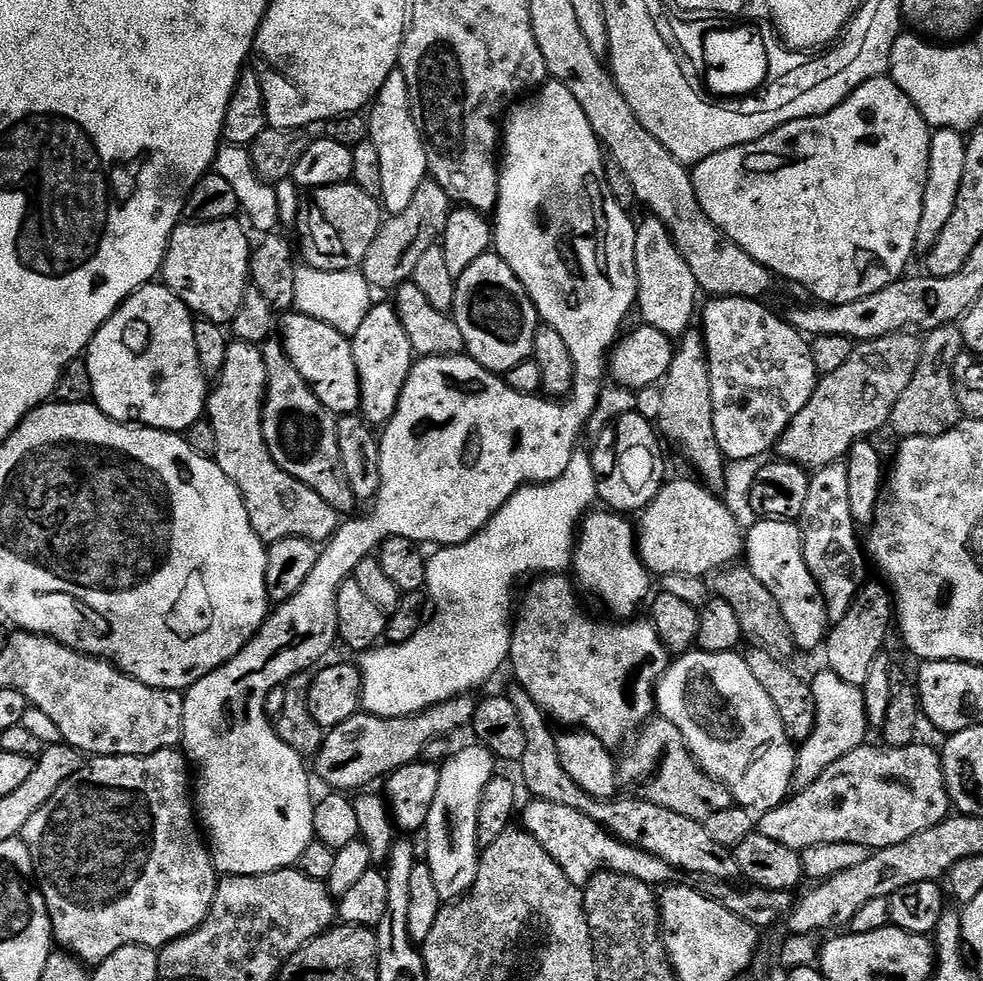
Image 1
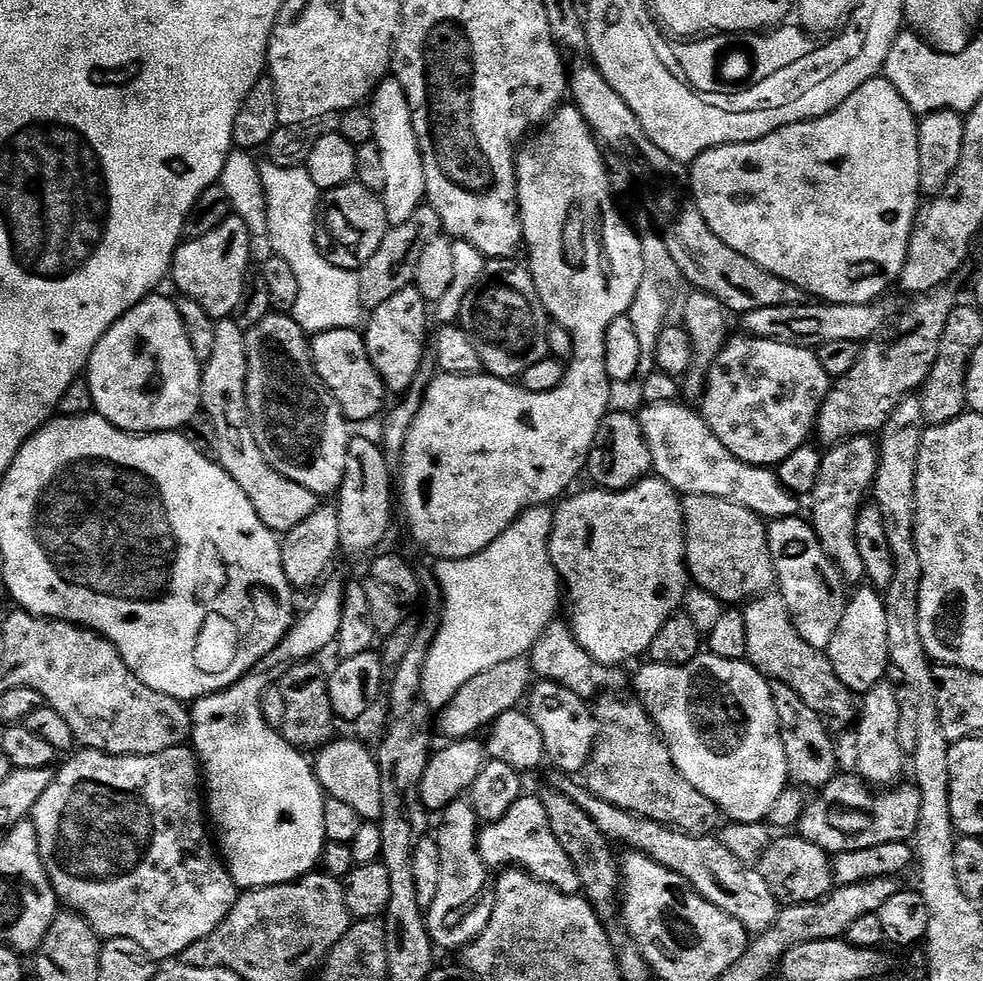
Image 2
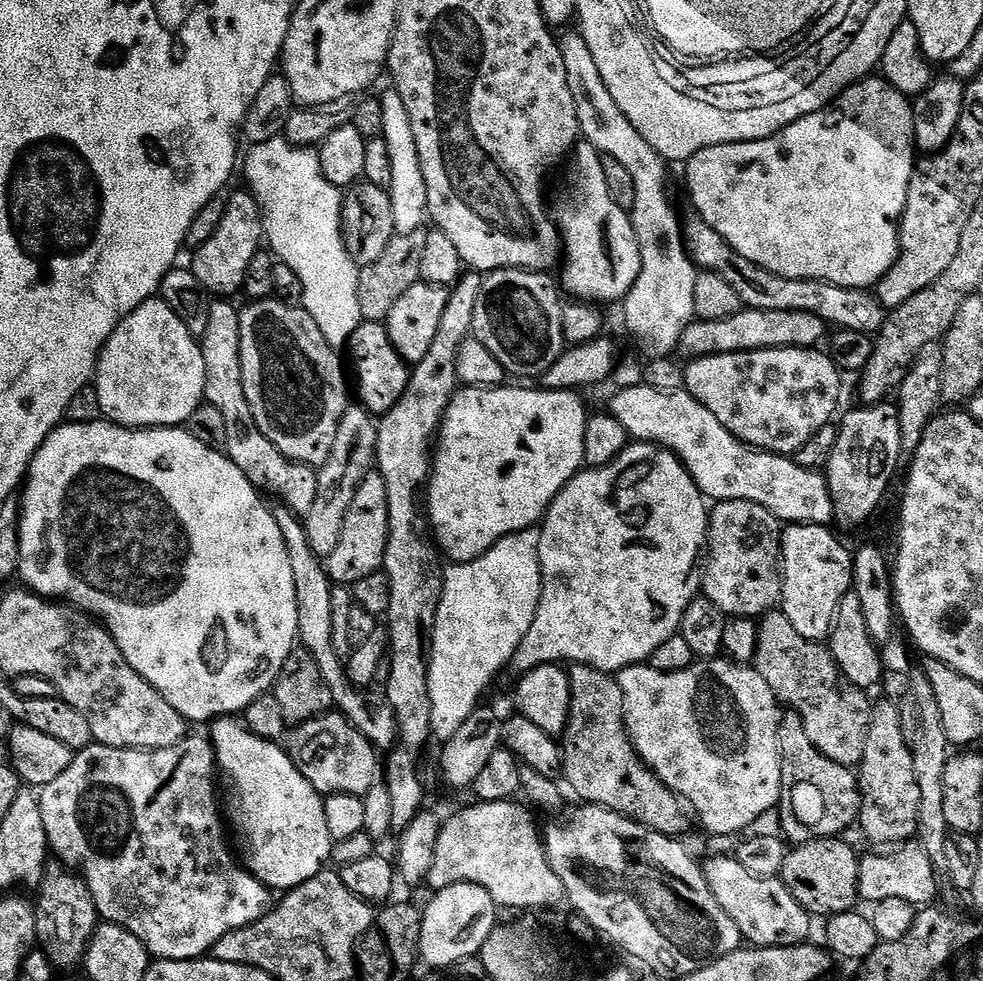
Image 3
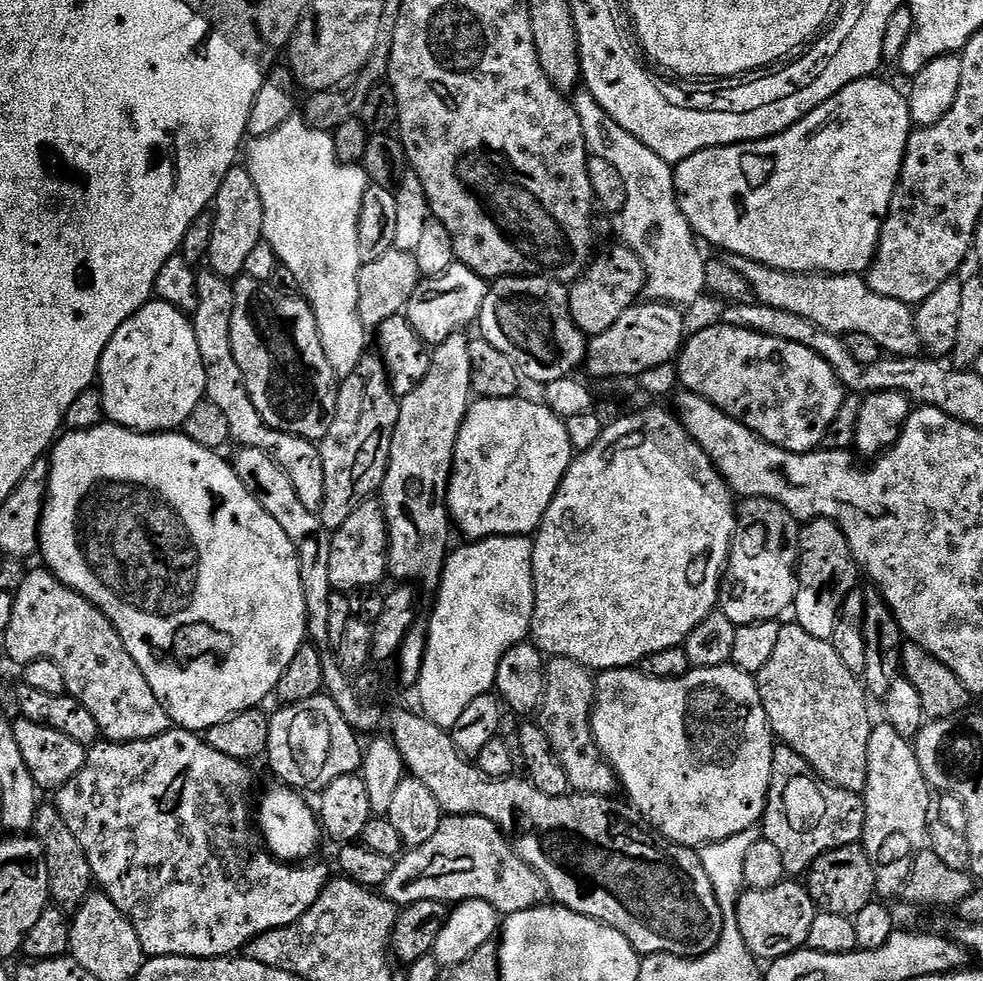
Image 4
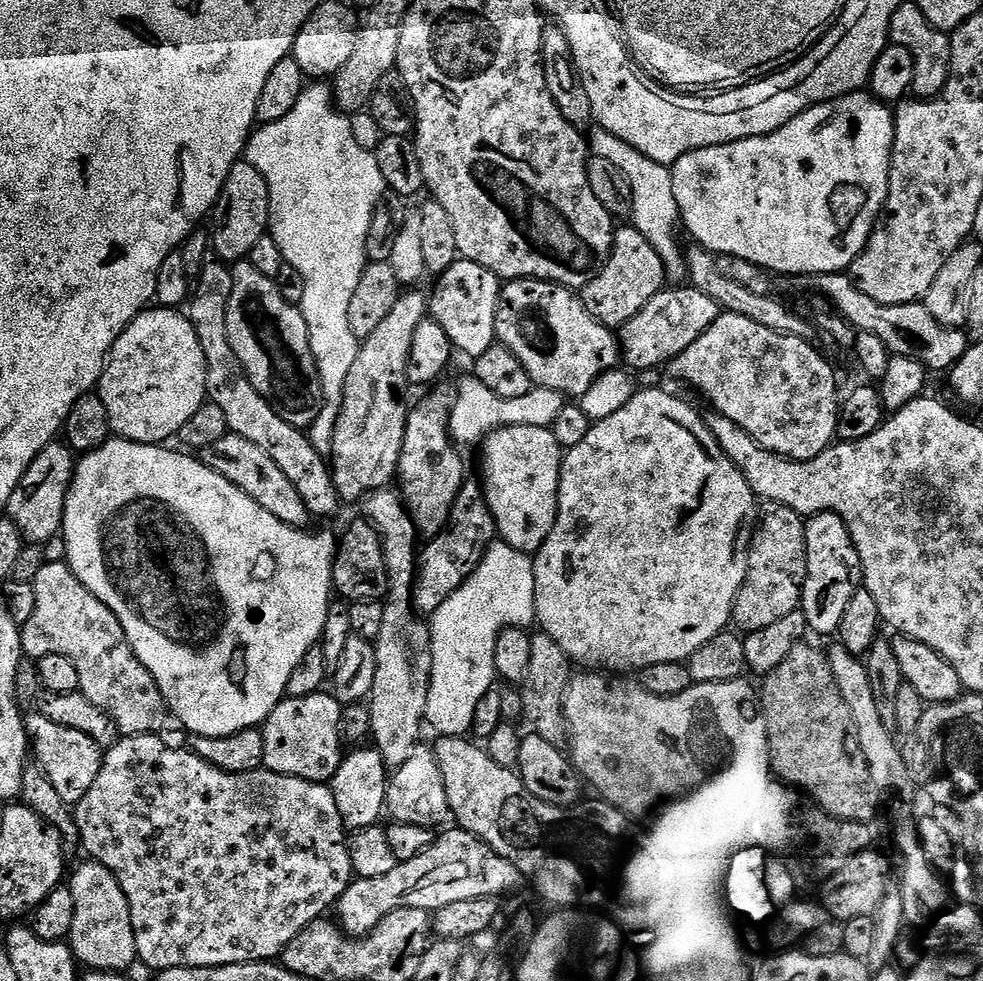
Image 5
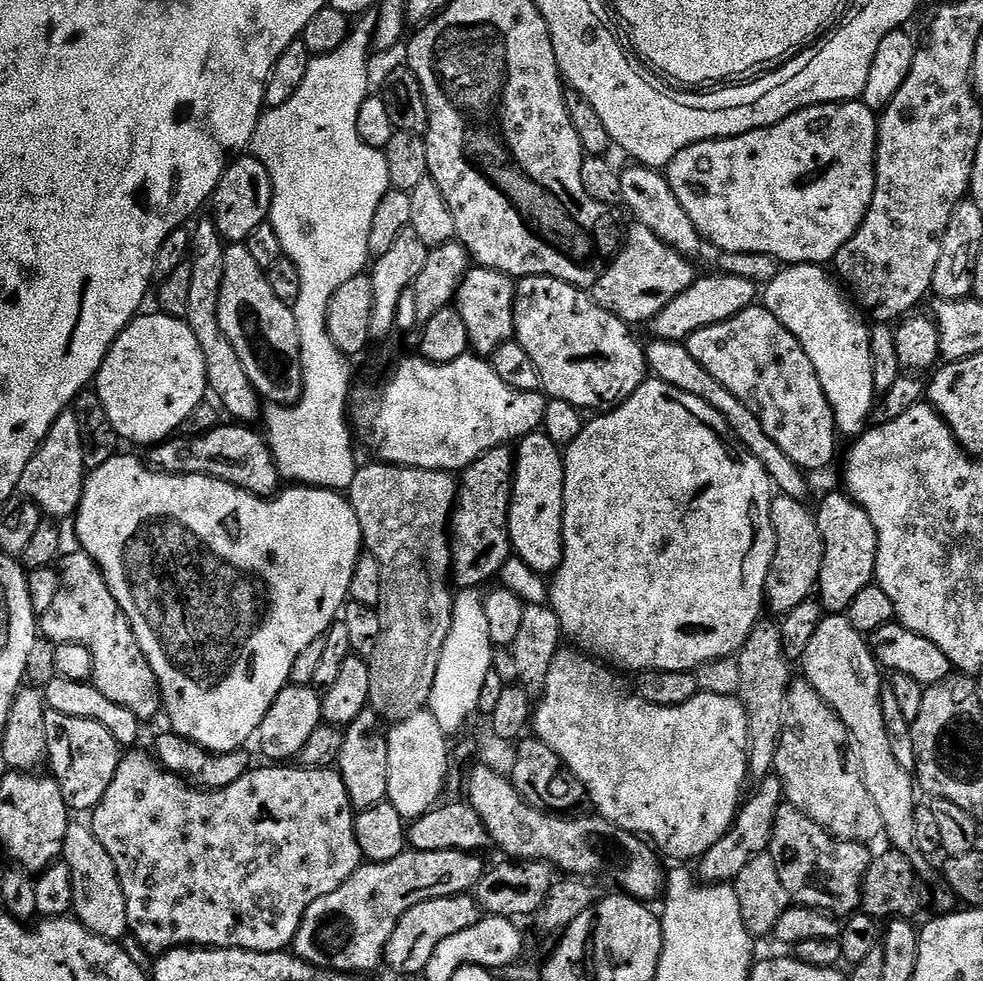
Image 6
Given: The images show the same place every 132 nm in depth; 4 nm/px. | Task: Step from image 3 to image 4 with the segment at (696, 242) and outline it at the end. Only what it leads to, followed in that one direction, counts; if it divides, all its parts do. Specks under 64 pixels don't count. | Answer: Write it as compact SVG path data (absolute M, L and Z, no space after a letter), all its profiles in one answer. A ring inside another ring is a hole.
M724 252L722 258L750 282L750 290L759 303L774 306L774 310L790 310L790 314L807 318L814 326L841 338L849 332L867 334L881 350L893 356L914 356L921 351L913 309L894 298L874 294L863 275L783 272L733 252Z

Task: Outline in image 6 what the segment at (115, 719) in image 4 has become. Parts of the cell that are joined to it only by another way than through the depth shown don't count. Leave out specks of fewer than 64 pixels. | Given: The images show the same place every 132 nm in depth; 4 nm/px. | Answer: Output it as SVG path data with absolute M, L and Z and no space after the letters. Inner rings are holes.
M81 550L78 554L63 557L58 571L58 595L50 605L50 610L39 617L39 635L43 639L51 640L53 645L84 646L90 652L94 664L91 683L106 698L110 698L110 702L122 706L142 722L161 715L162 697L158 678L154 670L150 670L150 662L146 662L134 630L126 614L118 606L114 594L110 594L110 586L106 586L106 578L94 558Z

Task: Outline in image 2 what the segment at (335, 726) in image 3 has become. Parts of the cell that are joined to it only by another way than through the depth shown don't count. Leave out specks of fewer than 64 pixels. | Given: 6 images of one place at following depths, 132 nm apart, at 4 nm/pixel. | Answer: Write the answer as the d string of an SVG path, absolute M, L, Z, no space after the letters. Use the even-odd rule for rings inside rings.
M334 738L315 753L316 761L310 764L325 797L340 800L350 810L360 816L361 821L376 822L384 815L386 789L380 781L380 768L376 765L375 755L364 744L356 740Z

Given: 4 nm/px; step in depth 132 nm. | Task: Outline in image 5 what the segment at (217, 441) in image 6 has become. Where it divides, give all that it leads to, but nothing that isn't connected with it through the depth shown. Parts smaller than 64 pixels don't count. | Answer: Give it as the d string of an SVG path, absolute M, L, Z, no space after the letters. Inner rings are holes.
M229 434L222 438L222 442L214 442L214 446L203 449L202 459L215 472L234 482L238 490L242 490L247 496L254 498L254 502L270 510L270 514L274 514L274 518L278 518L283 524L292 528L309 527L310 513L302 494L298 494L298 490L294 490L294 482L290 482L290 478L286 478L286 474L278 470L274 458L270 458L266 450L258 450L254 442L246 442L246 438Z

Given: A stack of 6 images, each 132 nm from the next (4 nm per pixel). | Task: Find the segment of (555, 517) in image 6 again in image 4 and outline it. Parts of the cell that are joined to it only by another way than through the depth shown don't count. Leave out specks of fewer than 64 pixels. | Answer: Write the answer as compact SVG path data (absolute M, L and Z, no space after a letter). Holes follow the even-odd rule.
M519 395L510 398L479 398L473 399L468 405L468 413L464 415L462 426L458 430L458 438L454 446L454 462L452 463L452 477L448 483L448 511L451 519L456 519L456 524L462 531L468 535L469 541L484 540L487 536L527 536L531 537L536 529L540 527L542 518L546 514L546 510L550 506L550 502L554 498L554 494L560 488L562 478L566 474L566 470L571 466L574 453L572 451L572 443L570 442L570 434L568 433L567 423L558 414L554 414L548 408L547 403L539 402L535 404L532 400L520 400Z

